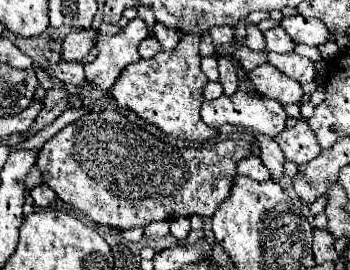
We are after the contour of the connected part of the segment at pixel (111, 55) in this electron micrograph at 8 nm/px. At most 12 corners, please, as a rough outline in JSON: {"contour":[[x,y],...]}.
{"contour":[[139,17],[117,35],[97,37],[99,55],[85,65],[87,81],[109,91],[147,27]]}

